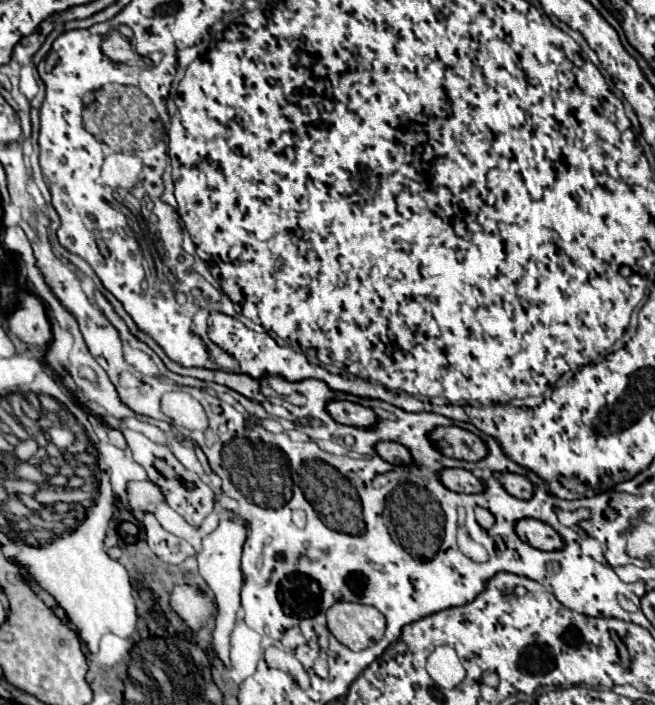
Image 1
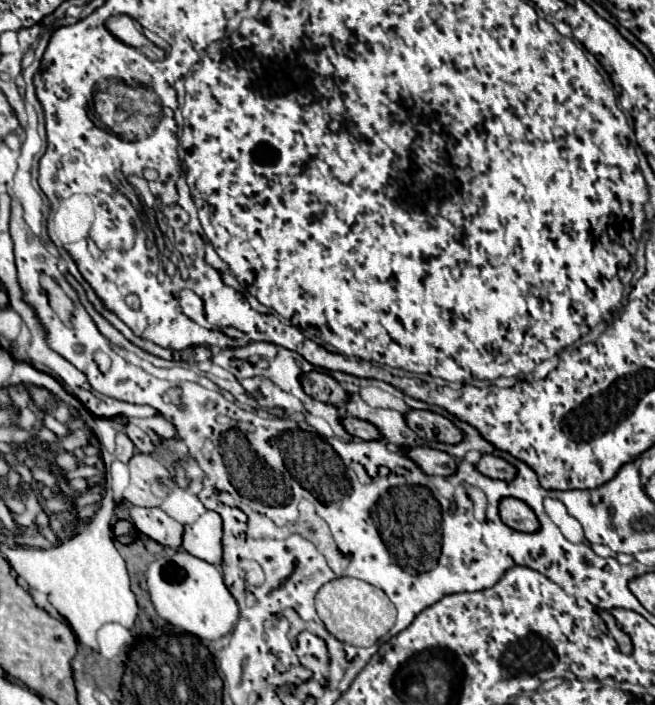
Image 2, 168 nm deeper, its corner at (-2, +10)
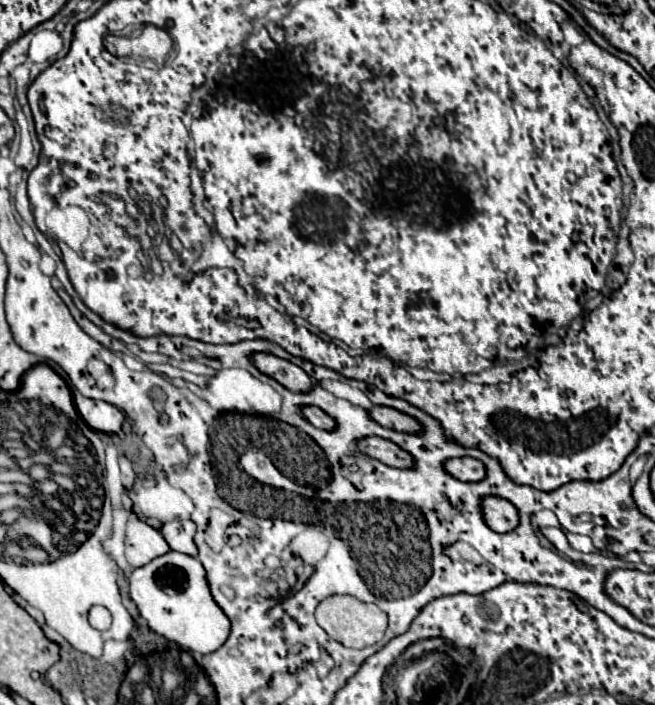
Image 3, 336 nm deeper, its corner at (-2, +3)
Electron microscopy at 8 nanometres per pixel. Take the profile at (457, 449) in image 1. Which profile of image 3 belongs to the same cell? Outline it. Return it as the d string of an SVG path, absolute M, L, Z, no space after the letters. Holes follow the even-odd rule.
M374 407L370 411L370 415L382 427L390 427L394 431L408 433L408 435L422 433L422 425L418 423L418 419L414 419L414 417L410 417L410 415L402 413L402 411L396 411L396 409L390 409L390 407Z

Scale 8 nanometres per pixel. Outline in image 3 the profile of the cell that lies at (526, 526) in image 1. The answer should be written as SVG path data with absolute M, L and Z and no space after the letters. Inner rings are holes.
M486 497L482 501L482 511L484 511L486 525L490 529L494 529L496 533L514 531L518 527L518 523L520 523L518 509L510 501L506 501L506 499Z

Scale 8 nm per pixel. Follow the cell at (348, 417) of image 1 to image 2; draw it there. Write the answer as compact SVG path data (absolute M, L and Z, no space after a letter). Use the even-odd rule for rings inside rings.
M306 372L300 376L300 384L304 388L304 392L320 402L326 404L336 404L336 402L346 402L348 394L346 390L326 372Z

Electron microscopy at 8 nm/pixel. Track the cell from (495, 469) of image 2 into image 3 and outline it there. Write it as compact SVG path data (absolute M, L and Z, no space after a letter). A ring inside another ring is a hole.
M472 457L450 459L450 461L446 461L444 467L450 475L454 475L460 481L482 481L486 477L484 463L478 459L472 459Z

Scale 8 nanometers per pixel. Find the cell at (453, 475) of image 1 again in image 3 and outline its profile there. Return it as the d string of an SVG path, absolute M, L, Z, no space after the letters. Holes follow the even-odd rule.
M366 437L366 439L358 441L358 447L366 455L370 455L372 459L378 459L390 467L398 467L398 469L412 469L414 467L414 457L388 439Z

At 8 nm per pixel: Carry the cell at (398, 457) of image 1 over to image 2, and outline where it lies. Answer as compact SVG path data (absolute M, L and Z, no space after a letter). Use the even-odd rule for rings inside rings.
M344 416L340 420L340 424L344 426L344 430L356 438L362 438L362 440L376 440L380 438L380 432L370 424L370 422L364 422L364 420L358 420L358 418L352 418L352 416Z

